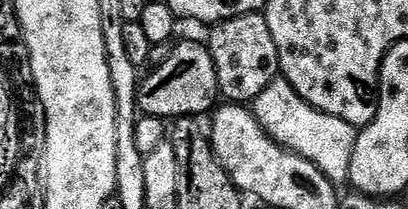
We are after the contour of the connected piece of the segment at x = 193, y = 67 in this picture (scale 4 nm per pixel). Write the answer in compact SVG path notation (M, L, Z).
M199 42L176 45L168 59L156 65L151 72L148 78L140 81L139 89L135 91L135 105L140 115L148 114L164 120L206 115L216 105L215 98L220 97L217 70L211 51L204 43L203 46Z

